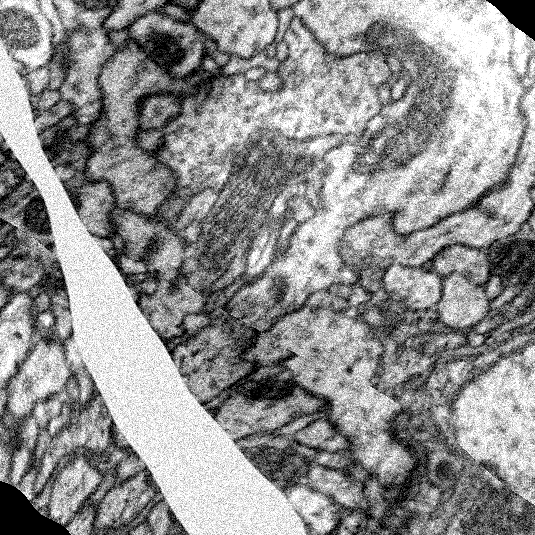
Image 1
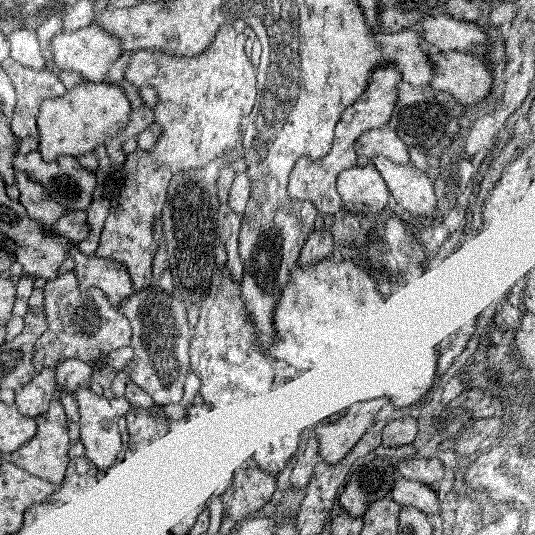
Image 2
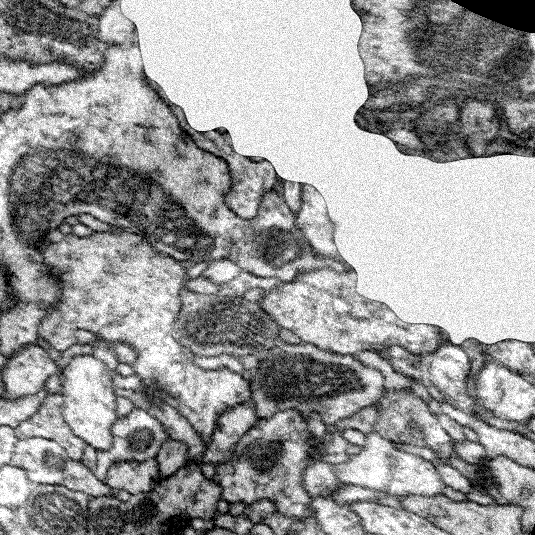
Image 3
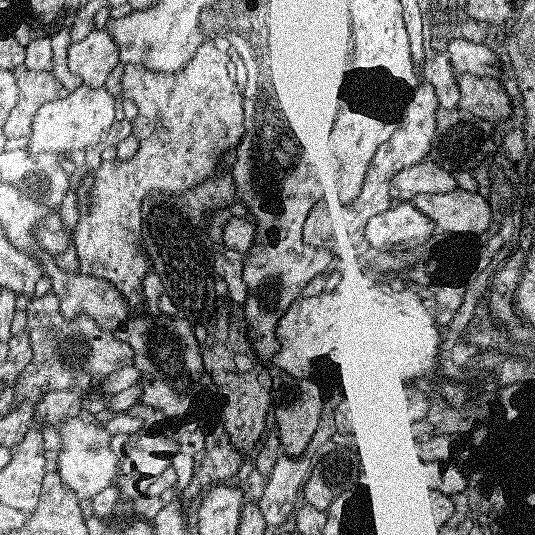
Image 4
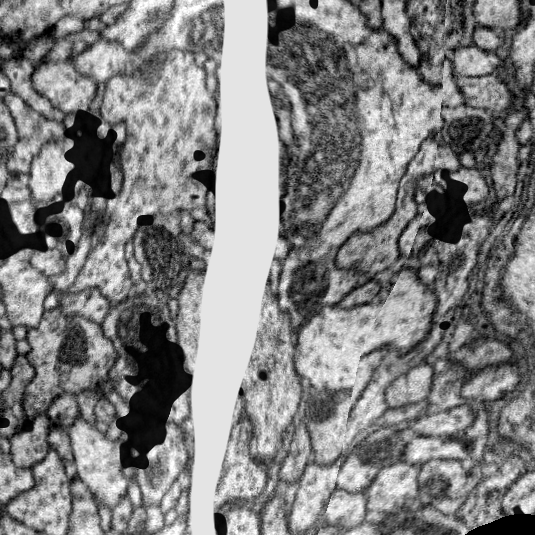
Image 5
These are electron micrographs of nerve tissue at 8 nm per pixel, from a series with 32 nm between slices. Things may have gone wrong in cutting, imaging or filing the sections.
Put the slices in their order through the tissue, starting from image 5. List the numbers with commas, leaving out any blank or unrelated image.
5, 3, 2, 4, 1

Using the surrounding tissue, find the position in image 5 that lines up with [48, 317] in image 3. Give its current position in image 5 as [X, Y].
[126, 86]

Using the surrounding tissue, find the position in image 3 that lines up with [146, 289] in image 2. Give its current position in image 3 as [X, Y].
[256, 385]

